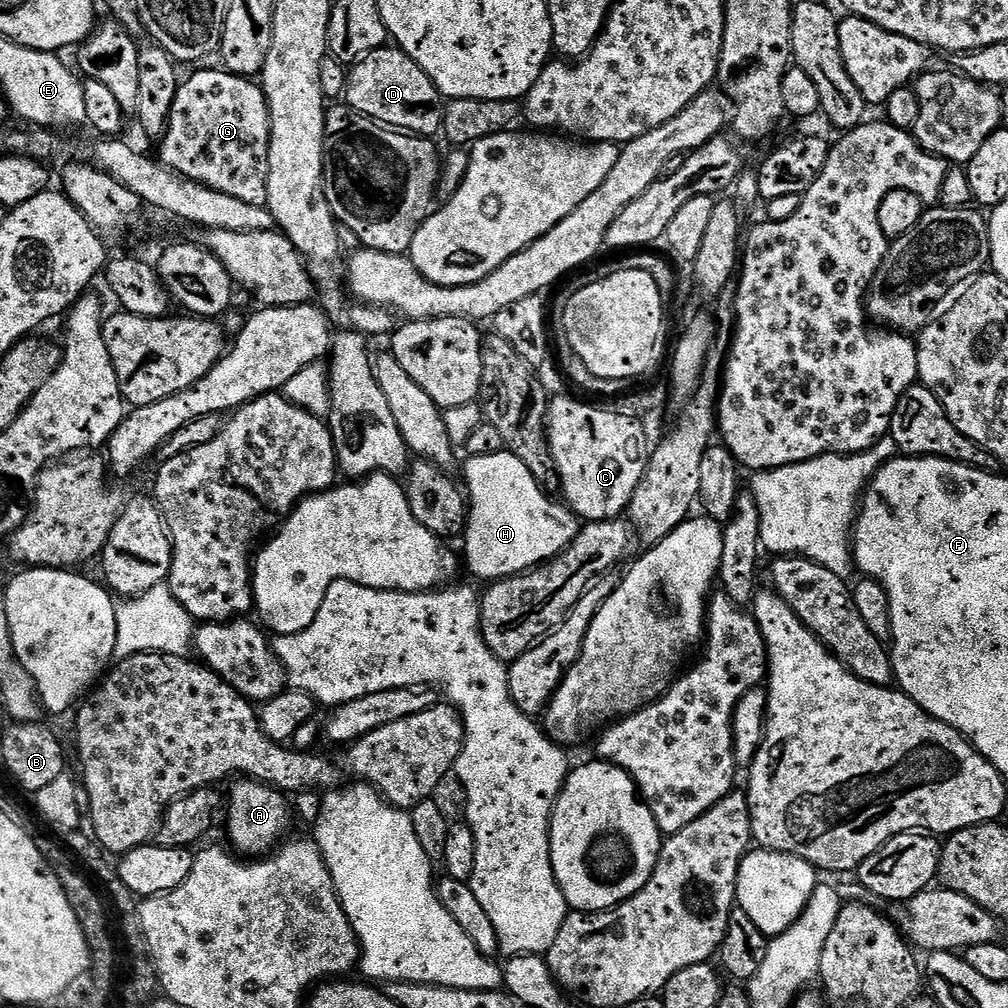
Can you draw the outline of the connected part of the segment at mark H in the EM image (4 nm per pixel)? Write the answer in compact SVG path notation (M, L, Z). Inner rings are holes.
M505 450L489 454L487 458L468 456L465 461L463 487L470 501L470 511L462 536L462 540L468 543L464 548L464 556L462 552L462 560L468 563L469 570L478 579L495 582L505 580L507 576L518 576L521 572L540 567L570 546L582 527L581 521L563 503L555 504L552 501L555 499L540 487L534 474L530 474L530 470L526 470L526 466L522 466L514 454Z

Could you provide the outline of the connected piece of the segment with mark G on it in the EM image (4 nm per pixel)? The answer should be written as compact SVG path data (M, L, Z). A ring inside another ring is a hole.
M208 68L205 72L196 72L192 77L185 79L174 98L174 106L168 115L168 128L165 130L162 139L159 141L160 153L158 159L161 164L171 168L179 176L186 176L189 180L193 180L198 184L205 184L207 188L228 194L230 198L238 198L242 202L250 202L251 204L267 205L268 202L268 135L272 127L270 126L270 118L268 117L268 103L264 97L264 89L255 79L246 76L236 76L233 72L227 70L219 70Z

